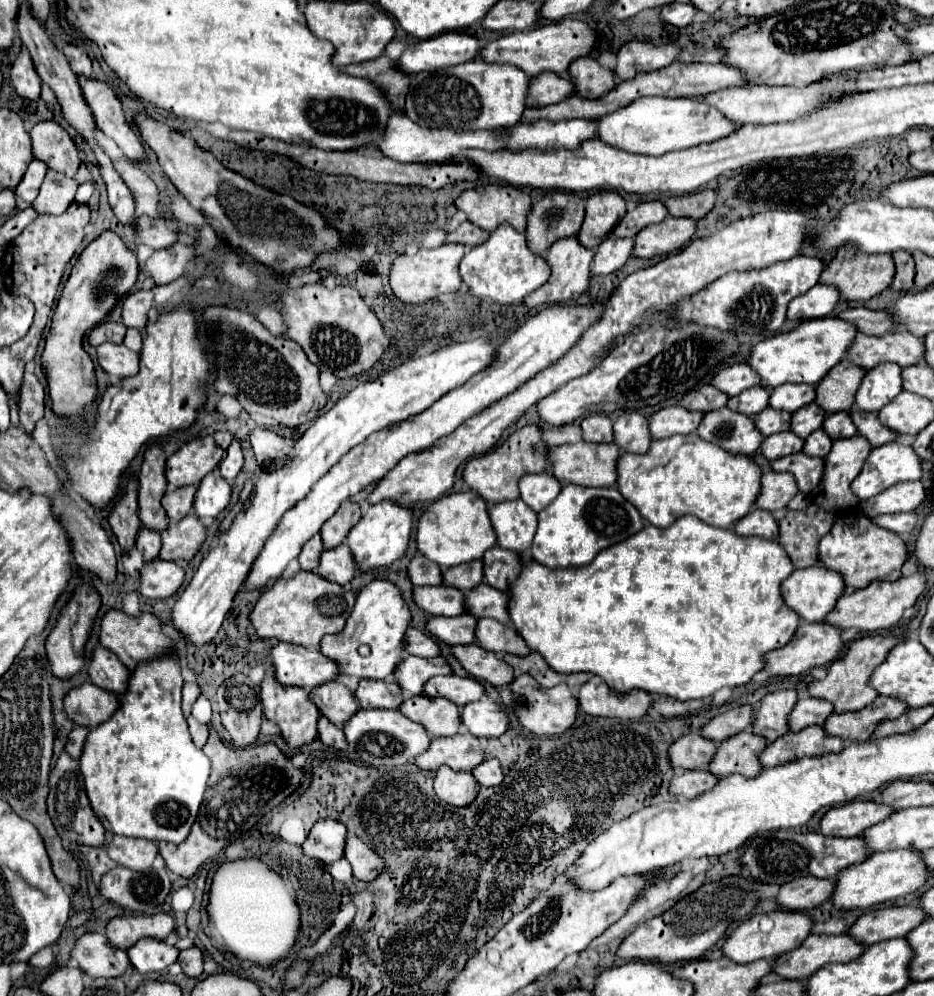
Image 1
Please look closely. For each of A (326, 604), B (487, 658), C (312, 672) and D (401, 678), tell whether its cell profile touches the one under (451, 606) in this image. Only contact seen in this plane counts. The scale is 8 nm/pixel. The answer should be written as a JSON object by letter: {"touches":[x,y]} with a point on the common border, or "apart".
{"A":"apart","B":"apart","C":"apart","D":"apart"}

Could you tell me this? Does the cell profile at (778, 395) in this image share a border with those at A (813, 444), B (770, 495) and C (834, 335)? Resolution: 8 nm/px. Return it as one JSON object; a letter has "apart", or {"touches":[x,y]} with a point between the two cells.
{"A":"apart","B":"apart","C":{"touches":[792,382]}}

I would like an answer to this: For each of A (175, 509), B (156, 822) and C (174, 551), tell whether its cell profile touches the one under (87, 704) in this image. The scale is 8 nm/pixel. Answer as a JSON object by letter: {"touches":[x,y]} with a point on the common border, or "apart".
{"A":"apart","B":{"touches":[108,716]},"C":"apart"}

